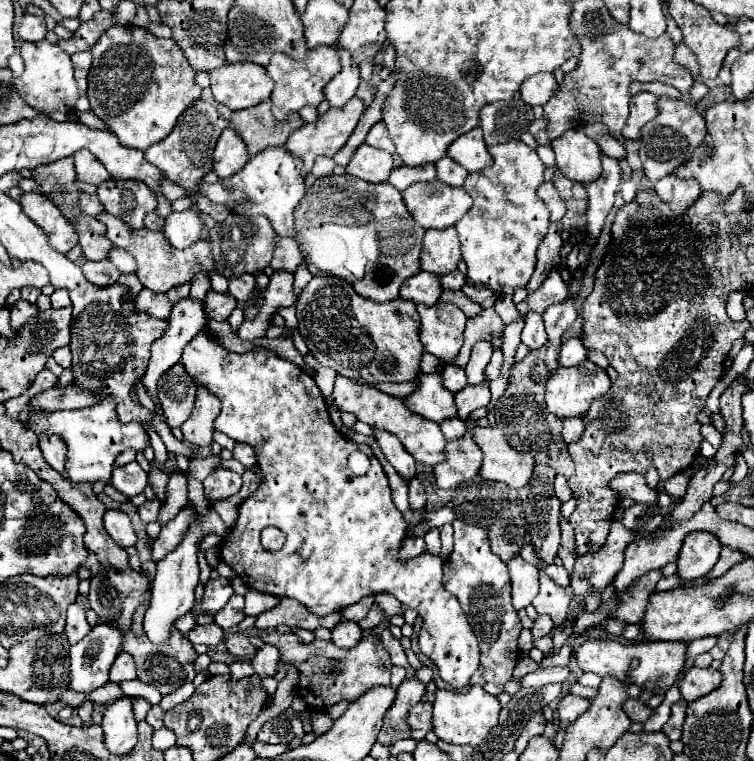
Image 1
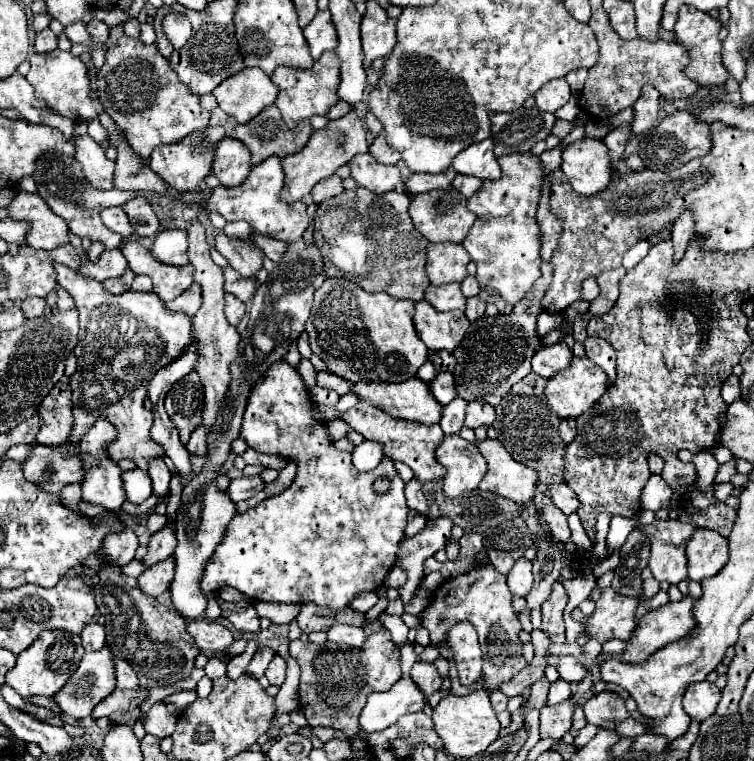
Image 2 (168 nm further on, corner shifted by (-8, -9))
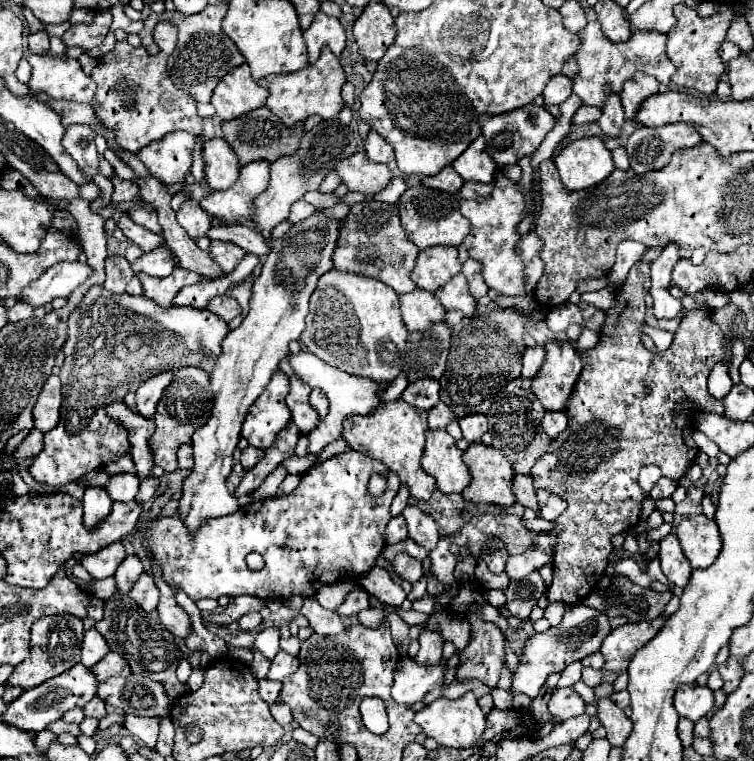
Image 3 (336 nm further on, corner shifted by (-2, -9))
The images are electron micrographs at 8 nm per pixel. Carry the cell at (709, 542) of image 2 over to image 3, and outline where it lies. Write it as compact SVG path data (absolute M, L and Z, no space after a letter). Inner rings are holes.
M704 514L686 516L676 528L676 536L692 568L706 568L714 564L722 550L718 526Z

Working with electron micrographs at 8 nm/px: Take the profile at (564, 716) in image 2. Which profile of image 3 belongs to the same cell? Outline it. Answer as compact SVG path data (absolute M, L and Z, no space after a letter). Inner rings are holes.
M560 688L560 690L556 690L552 694L552 698L550 698L548 708L550 708L550 714L556 716L556 718L560 718L560 720L568 720L572 716L580 716L586 710L584 700L572 688Z

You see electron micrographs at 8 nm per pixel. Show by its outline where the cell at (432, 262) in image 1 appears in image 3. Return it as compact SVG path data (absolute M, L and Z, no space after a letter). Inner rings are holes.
M432 246L418 254L416 266L410 274L412 282L428 292L436 292L452 276L460 272L458 250L454 246Z

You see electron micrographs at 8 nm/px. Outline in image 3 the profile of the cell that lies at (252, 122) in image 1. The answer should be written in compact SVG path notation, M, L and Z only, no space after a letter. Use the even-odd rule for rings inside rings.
M262 106L262 108L256 108L248 114L244 114L244 116L224 122L222 132L224 132L224 140L232 146L232 150L238 156L238 166L246 166L248 162L254 162L254 160L274 162L280 156L294 154L300 146L304 126L302 126L302 122L298 122L294 128L286 128L286 126L282 126L282 122L278 122L278 118L270 112L270 108Z

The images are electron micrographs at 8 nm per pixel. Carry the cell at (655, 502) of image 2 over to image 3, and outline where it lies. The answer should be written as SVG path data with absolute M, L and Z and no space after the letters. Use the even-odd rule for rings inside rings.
M660 478L656 484L654 484L654 488L650 490L650 496L654 498L654 500L660 500L660 498L668 498L668 496L672 496L672 492L678 488L678 482L674 482L674 480L670 480L670 478Z

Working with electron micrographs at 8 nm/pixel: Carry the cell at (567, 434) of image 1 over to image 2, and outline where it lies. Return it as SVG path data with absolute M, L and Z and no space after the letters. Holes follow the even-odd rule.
M562 420L560 422L560 438L564 440L564 444L570 444L576 438L576 420Z

